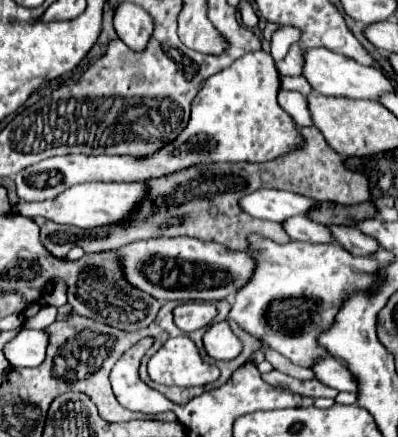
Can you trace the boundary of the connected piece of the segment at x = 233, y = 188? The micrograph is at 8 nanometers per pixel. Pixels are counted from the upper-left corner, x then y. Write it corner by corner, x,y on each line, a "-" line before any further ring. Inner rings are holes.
297,125
297,131
303,139
301,147
269,163
205,163
175,171
173,175
145,181
145,185
149,187
149,195
145,195
145,199
141,199
141,203
135,207
133,215
129,215
129,219
125,219
125,223
119,223
117,227
97,227
95,231
81,231
73,225
57,225
53,221
47,221
45,217
33,217
33,221
41,229
41,243
55,259
63,259
77,243
87,253
101,253
119,249
121,245
135,241
135,235
137,239
187,235
203,241
217,241
235,251
245,251
247,235
251,233
259,233
275,243
289,241
281,223
255,219
239,209
237,201
259,187
295,191
305,197
333,201
339,205
369,201
371,193
365,173
349,171
343,165
343,159
325,143
323,135
315,127
-
169,219
185,219
185,223
175,223
173,227
169,227

